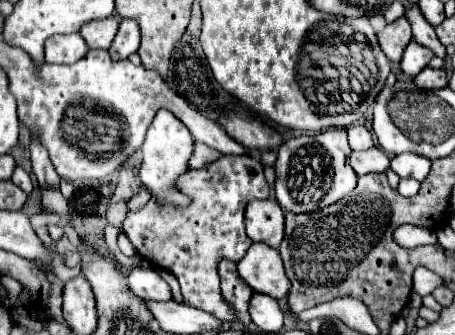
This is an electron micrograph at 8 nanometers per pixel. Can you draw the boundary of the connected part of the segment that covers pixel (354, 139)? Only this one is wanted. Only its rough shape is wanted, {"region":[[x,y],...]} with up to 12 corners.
{"region":[[365,126],[347,128],[353,150],[375,146],[373,134]]}

